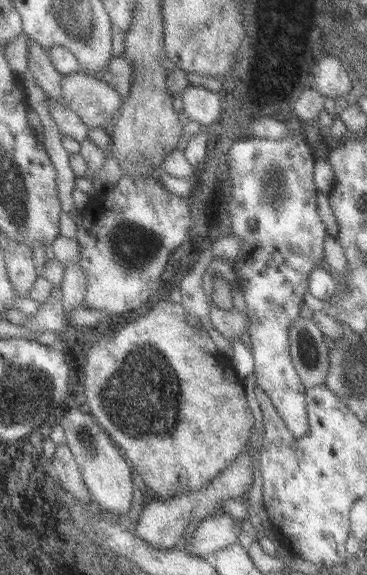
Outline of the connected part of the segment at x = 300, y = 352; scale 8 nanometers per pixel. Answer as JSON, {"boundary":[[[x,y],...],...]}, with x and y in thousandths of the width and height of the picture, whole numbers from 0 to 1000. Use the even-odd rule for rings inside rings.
{"boundary":[[[812,551],[785,577],[798,640],[831,678],[875,670],[894,642],[891,590],[845,557]]]}

